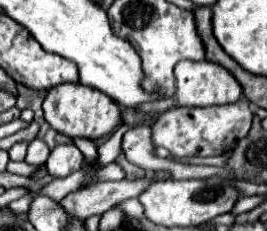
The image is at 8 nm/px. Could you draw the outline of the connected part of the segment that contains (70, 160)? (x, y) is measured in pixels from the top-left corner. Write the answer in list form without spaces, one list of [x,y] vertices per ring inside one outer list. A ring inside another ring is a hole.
[[[60,144],[52,150],[46,168],[52,178],[66,178],[70,172],[76,172],[82,168],[84,156],[74,144]]]

